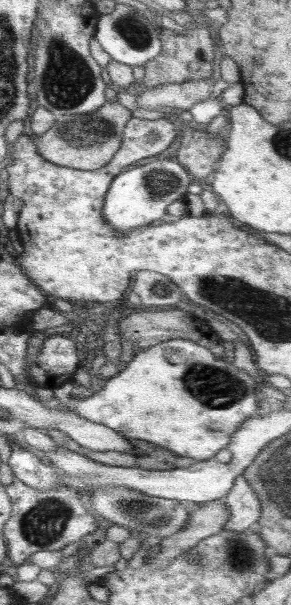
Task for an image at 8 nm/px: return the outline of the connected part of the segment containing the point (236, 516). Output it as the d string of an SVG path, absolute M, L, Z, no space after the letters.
M238 476L231 490L223 498L229 511L229 518L224 524L227 530L243 532L253 526L261 516L261 503L247 481Z

